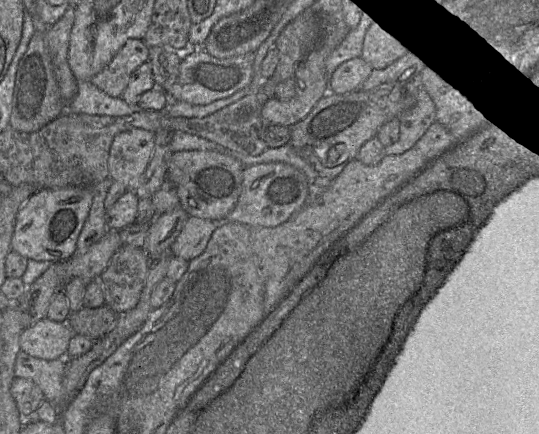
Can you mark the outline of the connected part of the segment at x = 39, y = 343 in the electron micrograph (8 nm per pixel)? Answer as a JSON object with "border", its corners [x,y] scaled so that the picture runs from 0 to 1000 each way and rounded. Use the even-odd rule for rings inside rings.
{"border":[[[85,730],[43,756],[35,779],[37,809],[78,829],[122,823],[135,765],[121,742]]]}

